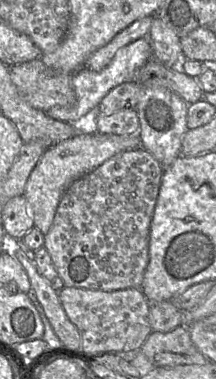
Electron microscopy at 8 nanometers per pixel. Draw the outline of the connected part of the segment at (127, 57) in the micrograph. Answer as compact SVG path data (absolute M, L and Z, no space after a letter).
M148 37L140 38L117 50L110 63L101 71L95 72L86 67L80 68L72 74L72 84L76 95L76 102L72 106L54 106L47 115L58 121L67 122L82 133L96 133L96 119L99 116L98 105L106 94L116 86L134 82L135 71L152 57L152 45Z

